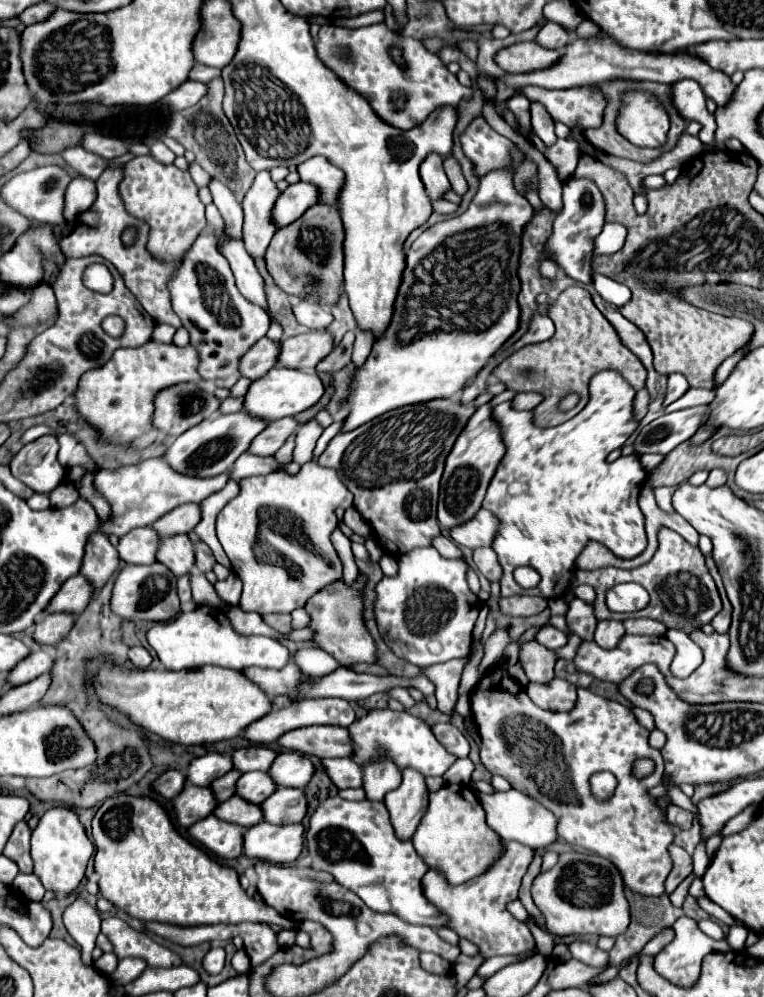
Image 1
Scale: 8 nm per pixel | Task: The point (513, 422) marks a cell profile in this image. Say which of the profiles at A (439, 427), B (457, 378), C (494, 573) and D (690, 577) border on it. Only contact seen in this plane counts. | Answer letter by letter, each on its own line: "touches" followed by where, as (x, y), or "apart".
A: apart
B: apart
C: touches (499, 562)
D: touches (572, 577)

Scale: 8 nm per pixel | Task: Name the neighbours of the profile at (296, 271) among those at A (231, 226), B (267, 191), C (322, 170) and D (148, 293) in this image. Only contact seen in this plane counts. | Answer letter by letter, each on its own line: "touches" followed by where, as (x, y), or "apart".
A: apart
B: touches (271, 239)
C: touches (329, 204)
D: apart

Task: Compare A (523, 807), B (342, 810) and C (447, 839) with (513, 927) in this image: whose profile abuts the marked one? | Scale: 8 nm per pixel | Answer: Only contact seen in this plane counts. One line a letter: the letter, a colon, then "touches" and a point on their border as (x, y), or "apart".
A: touches (519, 842)
B: touches (431, 901)
C: touches (471, 877)

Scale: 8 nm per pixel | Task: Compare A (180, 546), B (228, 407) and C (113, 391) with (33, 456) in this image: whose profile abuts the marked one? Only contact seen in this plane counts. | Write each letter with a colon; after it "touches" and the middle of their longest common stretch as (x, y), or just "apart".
A: apart
B: apart
C: apart

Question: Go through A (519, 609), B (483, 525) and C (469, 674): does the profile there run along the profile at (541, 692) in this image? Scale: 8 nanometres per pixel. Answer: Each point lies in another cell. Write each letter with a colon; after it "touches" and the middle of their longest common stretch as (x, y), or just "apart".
A: apart
B: apart
C: apart

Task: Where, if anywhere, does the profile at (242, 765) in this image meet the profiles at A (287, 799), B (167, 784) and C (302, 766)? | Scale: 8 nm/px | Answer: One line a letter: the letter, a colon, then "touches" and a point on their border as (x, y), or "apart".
A: apart
B: apart
C: touches (273, 761)

